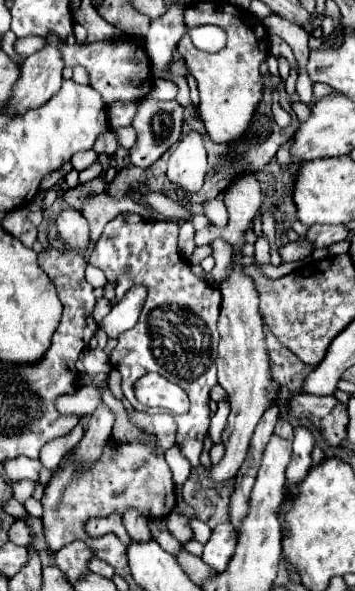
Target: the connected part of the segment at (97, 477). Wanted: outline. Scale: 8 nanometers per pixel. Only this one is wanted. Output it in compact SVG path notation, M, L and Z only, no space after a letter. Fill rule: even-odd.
M127 411L131 423L139 427L143 433L155 435L155 443L133 441L133 443L115 443L113 447L105 443L103 455L97 463L81 465L75 463L73 451L69 453L67 461L53 469L49 483L45 485L45 495L41 499L43 505L43 531L51 551L59 551L71 541L81 539L87 547L111 567L121 569L127 565L125 547L115 533L107 533L99 539L93 539L85 533L85 521L89 517L109 517L109 515L125 515L129 509L137 509L145 519L165 519L177 505L175 483L171 477L171 469L163 457L165 449L175 443L177 423L169 413L149 415L141 411Z

